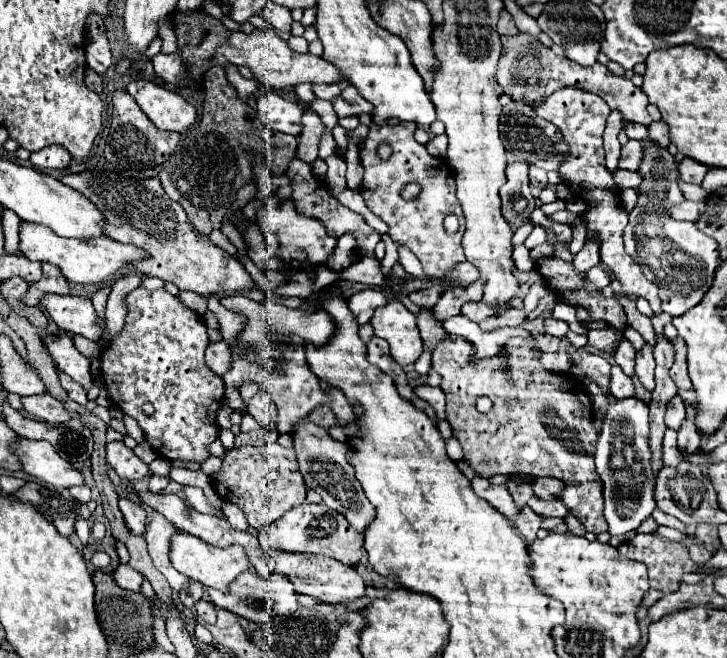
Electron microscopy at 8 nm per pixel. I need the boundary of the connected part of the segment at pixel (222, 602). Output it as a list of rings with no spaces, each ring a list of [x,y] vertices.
[[[245,571],[229,585],[227,593],[221,593],[217,589],[207,589],[207,595],[209,595],[209,601],[217,609],[231,611],[231,613],[235,613],[239,617],[245,617],[245,619],[257,621],[257,623],[267,621],[273,615],[287,615],[287,613],[291,613],[291,611],[295,611],[299,607],[295,587],[283,575],[273,575],[269,579],[263,579],[259,575],[251,575],[249,571]]]

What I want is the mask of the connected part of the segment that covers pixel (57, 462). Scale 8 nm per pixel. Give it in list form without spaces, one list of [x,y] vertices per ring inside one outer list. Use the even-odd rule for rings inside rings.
[[[17,439],[13,443],[13,453],[17,455],[25,473],[55,485],[55,487],[73,487],[83,485],[83,477],[79,471],[71,467],[49,443],[45,441],[31,441],[31,439]]]

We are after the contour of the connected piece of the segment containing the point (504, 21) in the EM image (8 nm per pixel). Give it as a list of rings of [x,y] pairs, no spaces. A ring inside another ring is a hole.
[[[503,9],[501,15],[499,15],[497,31],[499,31],[499,35],[517,35],[517,33],[519,33],[517,27],[515,27],[515,23],[513,23],[513,17],[511,17],[509,13],[505,13],[505,9]]]

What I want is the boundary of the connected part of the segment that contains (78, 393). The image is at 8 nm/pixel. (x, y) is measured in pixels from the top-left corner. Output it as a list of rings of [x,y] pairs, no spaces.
[[[59,373],[59,383],[67,391],[69,399],[77,401],[79,405],[87,405],[87,393],[85,393],[85,389],[79,383],[75,383],[73,379],[69,379],[65,373]]]

